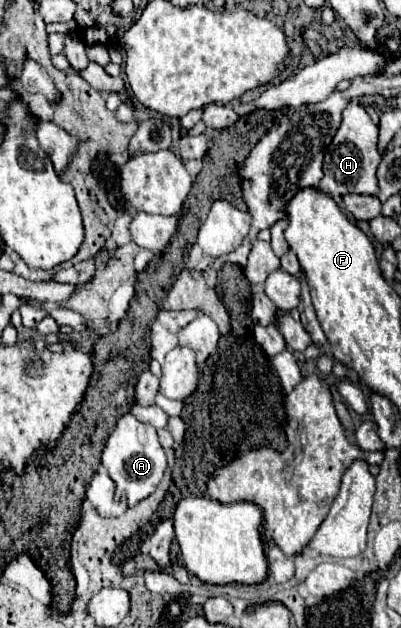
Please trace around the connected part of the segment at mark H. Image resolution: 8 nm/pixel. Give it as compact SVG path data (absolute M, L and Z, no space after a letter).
M352 100L342 112L342 124L330 142L324 156L324 178L318 188L330 196L346 196L346 194L378 194L376 168L380 164L378 152L378 126L372 122L368 112Z

